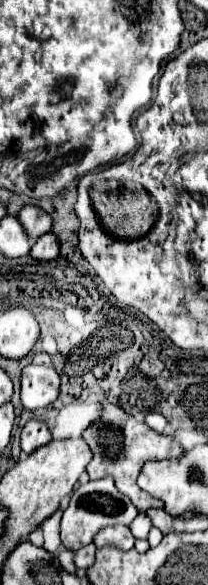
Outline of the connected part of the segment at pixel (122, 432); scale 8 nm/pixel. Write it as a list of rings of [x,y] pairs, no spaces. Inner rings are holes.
[[[103,403],[101,407],[103,409],[101,409],[101,415],[99,415],[97,423],[93,423],[83,433],[83,439],[93,453],[93,459],[87,465],[89,477],[91,479],[101,479],[105,475],[111,475],[115,479],[117,489],[123,495],[127,495],[141,513],[145,513],[151,507],[163,507],[163,501],[159,501],[159,499],[151,497],[149,493],[143,493],[143,489],[139,489],[137,475],[147,461],[157,461],[161,457],[177,457],[177,455],[183,453],[183,449],[175,441],[171,441],[169,437],[151,431],[145,423],[137,421],[133,415],[127,415],[117,405]]]

